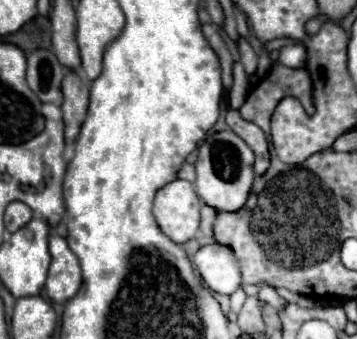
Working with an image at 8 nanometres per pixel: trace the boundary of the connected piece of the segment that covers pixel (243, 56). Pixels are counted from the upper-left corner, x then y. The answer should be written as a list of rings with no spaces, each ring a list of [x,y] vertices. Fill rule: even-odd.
[[[240,38],[238,52],[240,52],[240,62],[244,64],[246,74],[254,74],[256,72],[256,66],[258,66],[258,54],[252,50],[252,46],[248,44],[246,38]]]

